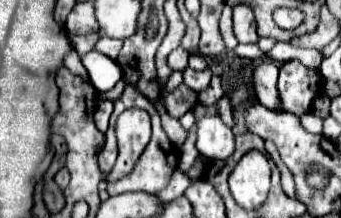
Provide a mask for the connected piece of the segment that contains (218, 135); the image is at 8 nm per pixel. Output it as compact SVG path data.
M217 115L197 121L197 151L207 159L227 159L233 153L233 131Z

